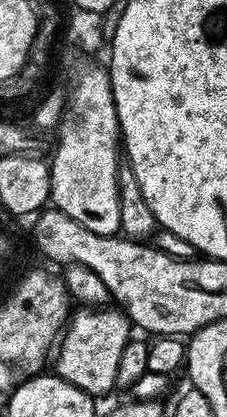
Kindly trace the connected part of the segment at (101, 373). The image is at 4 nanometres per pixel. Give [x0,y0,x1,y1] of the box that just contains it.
[55,306,130,398]

